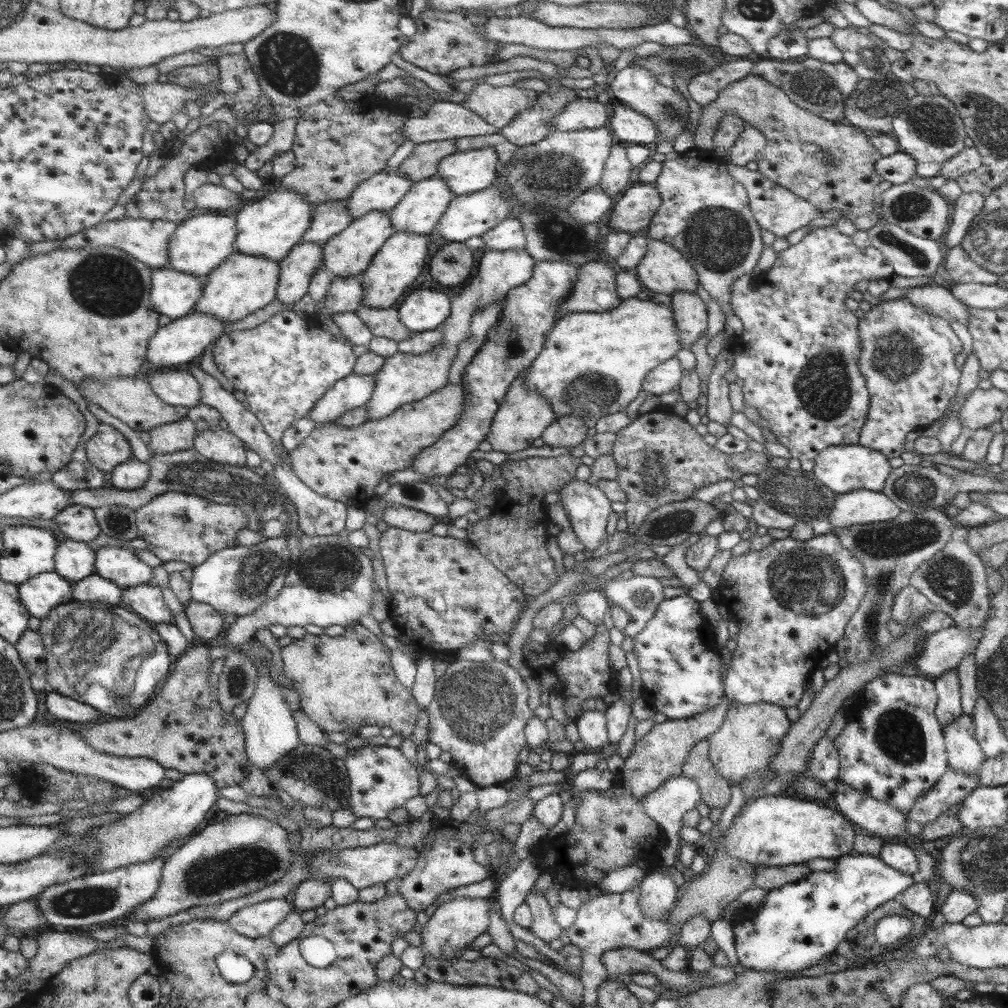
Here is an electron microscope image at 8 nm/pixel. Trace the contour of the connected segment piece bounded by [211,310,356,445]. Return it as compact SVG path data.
M282 310L256 328L231 331L230 334L220 337L211 348L218 370L232 382L236 390L244 392L246 401L250 405L250 412L255 414L275 443L281 445L282 434L292 425L292 422L308 416L335 382L354 372L354 364L356 364L352 341L318 330L316 320L312 320L312 328L310 328L310 320L300 318L292 310Z

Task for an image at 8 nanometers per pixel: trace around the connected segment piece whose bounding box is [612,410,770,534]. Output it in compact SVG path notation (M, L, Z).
M650 411L640 414L616 434L612 456L616 462L618 478L615 480L627 493L625 518L627 532L635 534L646 517L670 502L690 500L704 486L731 480L739 483L744 474L759 475L767 471L768 458L746 450L743 454L724 454L708 446L702 436L684 417L671 411Z

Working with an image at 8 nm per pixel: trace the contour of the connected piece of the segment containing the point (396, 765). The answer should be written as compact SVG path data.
M364 744L362 747L350 749L343 759L350 777L350 806L356 818L386 818L390 810L404 807L407 800L418 795L418 770L402 756L399 748L388 745L372 746Z

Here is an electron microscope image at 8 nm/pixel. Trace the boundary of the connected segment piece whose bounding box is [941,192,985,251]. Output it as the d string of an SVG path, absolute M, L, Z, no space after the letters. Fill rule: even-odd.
M980 192L963 193L960 198L952 203L952 206L950 227L941 240L945 251L960 247L972 224L974 224L975 218L983 211L985 196L980 195Z

